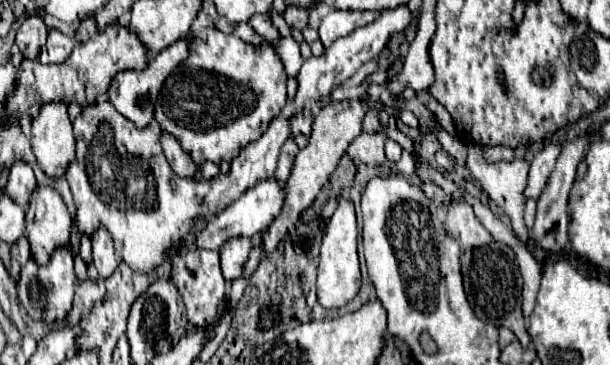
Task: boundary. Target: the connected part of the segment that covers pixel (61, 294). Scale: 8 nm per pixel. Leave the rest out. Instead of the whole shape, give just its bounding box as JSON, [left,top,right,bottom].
[18,247,76,321]

